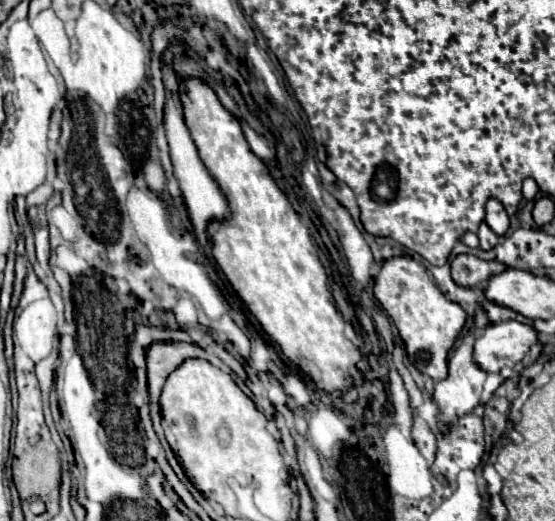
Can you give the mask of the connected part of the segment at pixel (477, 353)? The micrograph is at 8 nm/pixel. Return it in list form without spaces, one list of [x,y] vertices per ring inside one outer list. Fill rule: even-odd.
[[[520,321],[494,323],[484,327],[474,343],[474,361],[488,373],[512,367],[524,359],[532,345],[538,343],[536,329]]]

